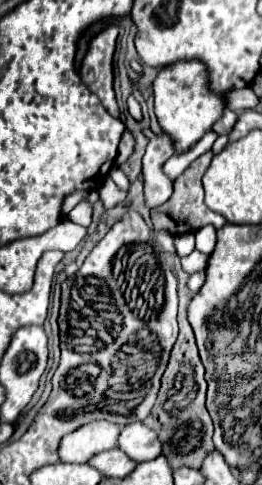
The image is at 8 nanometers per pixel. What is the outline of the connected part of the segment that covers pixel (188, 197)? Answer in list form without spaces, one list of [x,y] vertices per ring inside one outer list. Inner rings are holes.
[[[207,152],[203,156],[199,156],[175,182],[173,182],[173,196],[163,204],[163,210],[161,206],[157,208],[151,208],[151,222],[153,222],[153,228],[155,232],[169,232],[171,236],[181,236],[181,234],[195,234],[199,228],[211,224],[215,226],[217,230],[225,224],[225,218],[221,214],[215,214],[213,210],[209,210],[205,204],[203,204],[203,186],[201,186],[201,178],[205,174],[205,170],[209,168],[211,164],[211,158],[213,158],[213,152]],[[169,218],[181,218],[181,220],[169,220]]]

